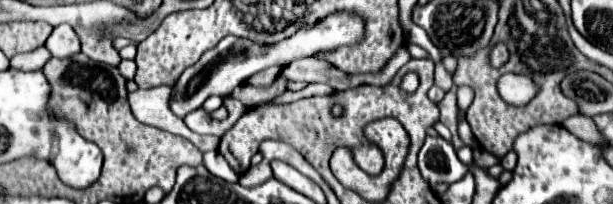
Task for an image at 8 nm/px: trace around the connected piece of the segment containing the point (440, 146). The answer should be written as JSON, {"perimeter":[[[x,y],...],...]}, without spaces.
{"perimeter":[[[426,137],[426,143],[418,153],[418,169],[424,181],[434,187],[438,183],[450,185],[460,181],[466,175],[468,165],[456,157],[454,147],[442,137]]]}

